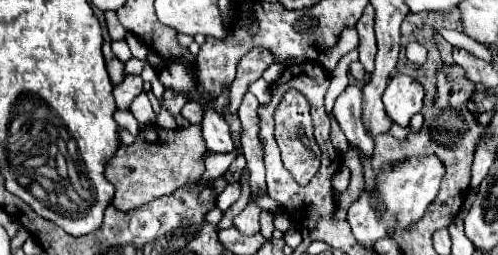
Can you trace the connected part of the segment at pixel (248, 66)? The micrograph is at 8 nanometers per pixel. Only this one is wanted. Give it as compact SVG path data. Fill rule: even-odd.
M253 47L241 59L241 63L237 65L237 77L231 83L231 103L227 107L231 113L237 113L239 105L243 101L243 95L249 91L249 85L253 81L257 81L271 63L277 63L277 59L273 57L271 51L267 51L263 47Z

